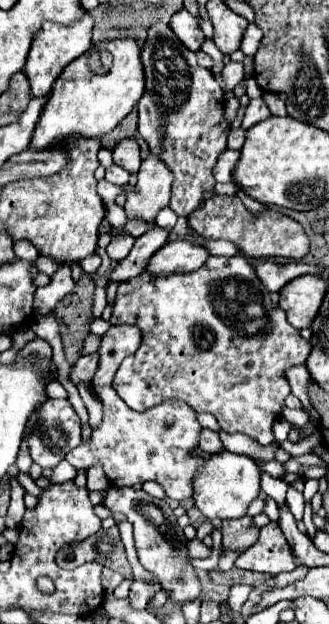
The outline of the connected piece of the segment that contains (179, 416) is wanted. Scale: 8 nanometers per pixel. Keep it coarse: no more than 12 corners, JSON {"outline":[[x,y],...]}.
{"outline":[[111,326],[91,380],[103,420],[65,460],[113,486],[193,494],[201,424],[181,400],[135,412],[113,390],[135,326]]}

